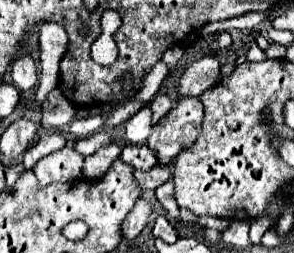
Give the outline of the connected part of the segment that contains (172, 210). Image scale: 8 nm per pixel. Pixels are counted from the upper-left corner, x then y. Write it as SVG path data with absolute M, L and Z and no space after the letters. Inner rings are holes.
M167 181L167 183L159 185L159 187L155 189L155 197L157 197L157 201L165 207L165 211L167 211L167 215L169 215L169 217L179 219L177 203L175 203L175 197L173 197L173 183L171 183L171 181Z

